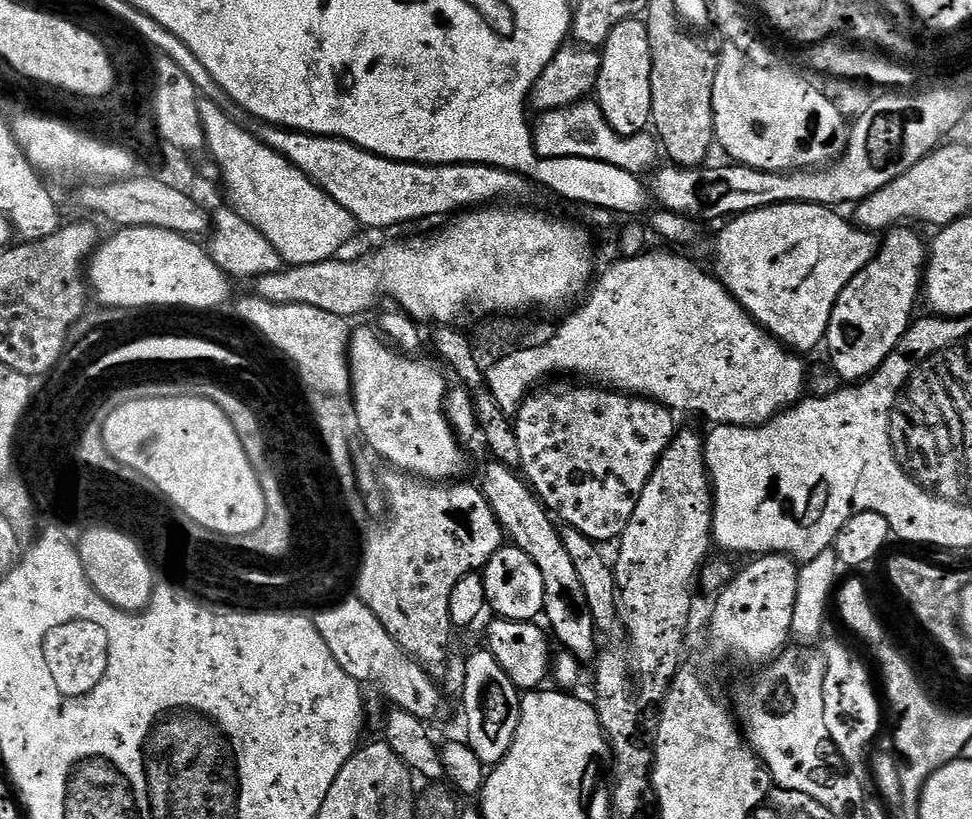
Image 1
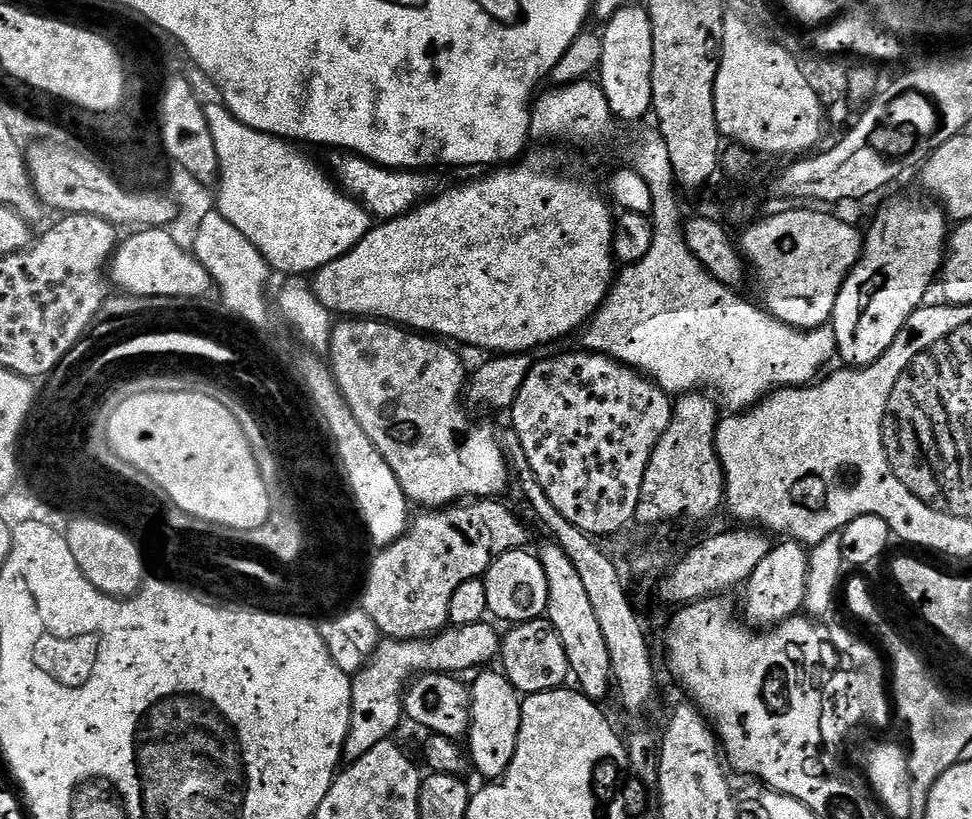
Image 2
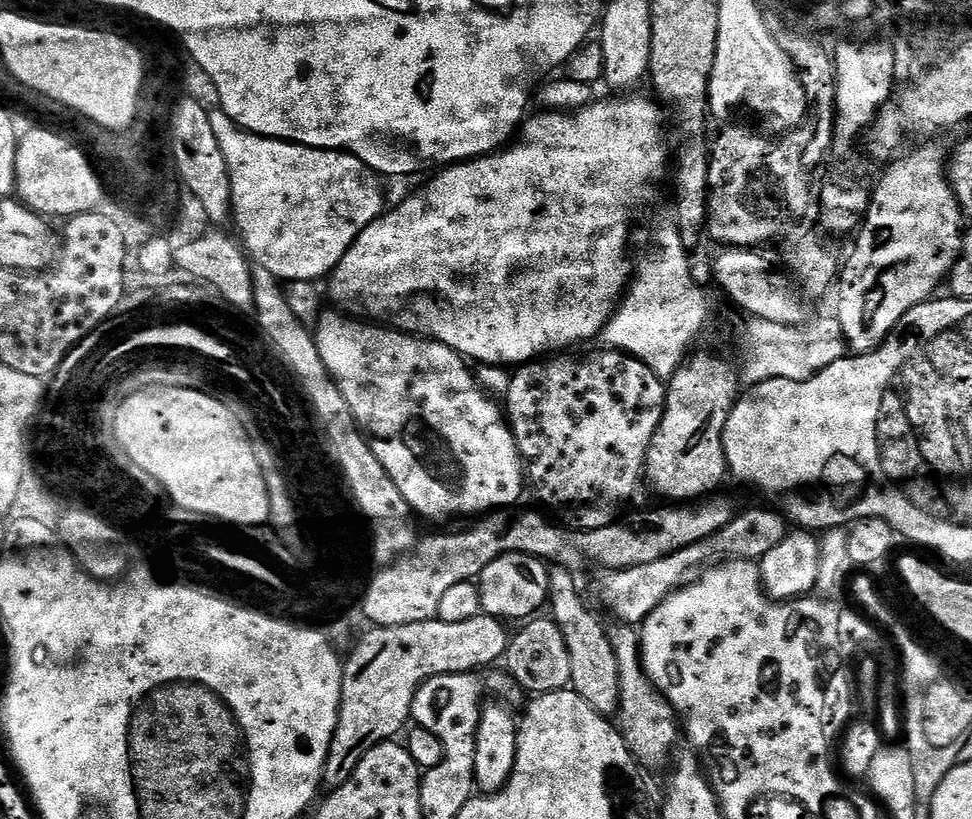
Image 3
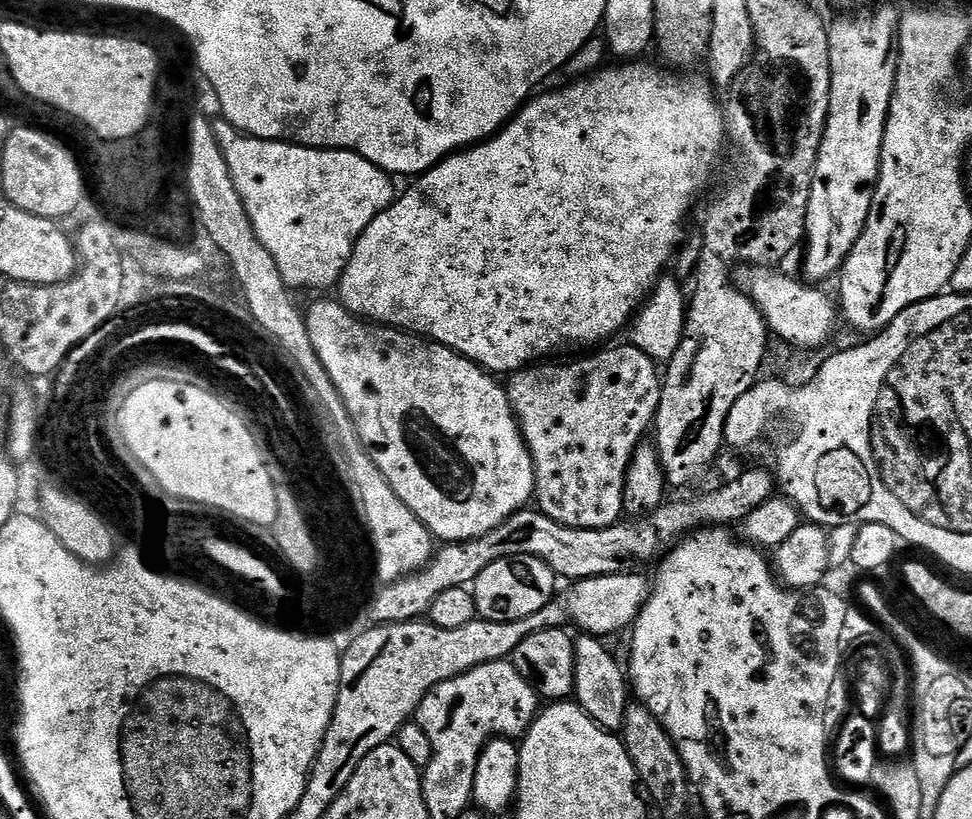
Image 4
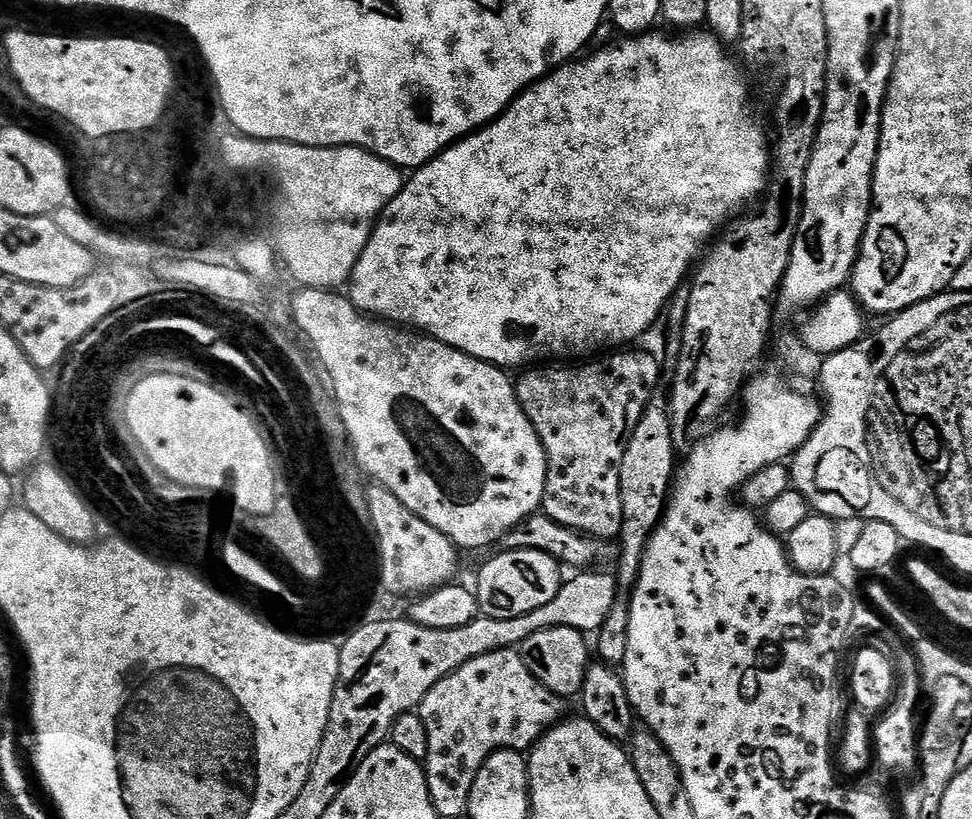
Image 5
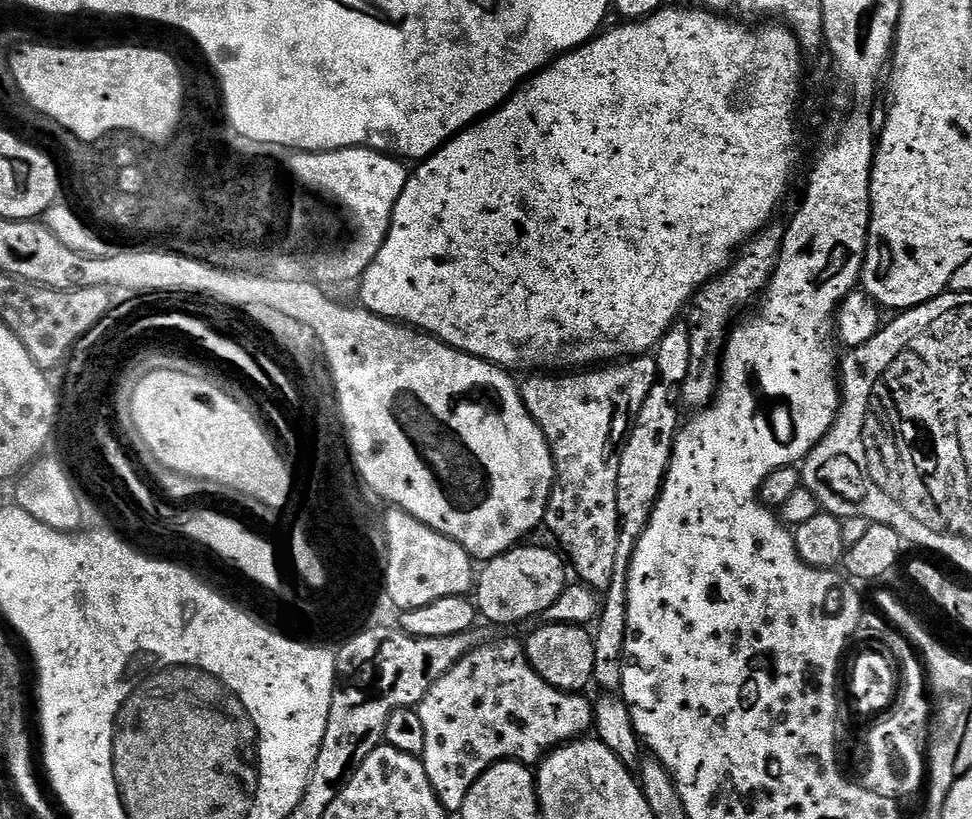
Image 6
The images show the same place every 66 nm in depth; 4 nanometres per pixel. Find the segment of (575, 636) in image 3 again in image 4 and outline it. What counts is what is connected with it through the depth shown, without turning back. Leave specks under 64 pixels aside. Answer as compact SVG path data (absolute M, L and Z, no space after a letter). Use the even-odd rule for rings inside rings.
M580 634L575 637L574 650L574 700L598 726L608 732L619 733L626 722L626 712L630 703L630 681L625 669L612 657L605 641L598 636Z

